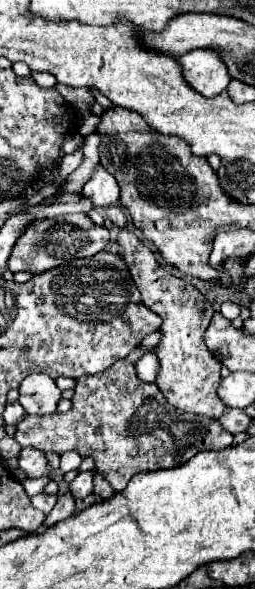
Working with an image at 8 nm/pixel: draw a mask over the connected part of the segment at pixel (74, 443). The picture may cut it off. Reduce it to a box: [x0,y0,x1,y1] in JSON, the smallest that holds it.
[17,344,233,492]

